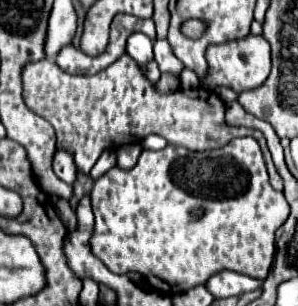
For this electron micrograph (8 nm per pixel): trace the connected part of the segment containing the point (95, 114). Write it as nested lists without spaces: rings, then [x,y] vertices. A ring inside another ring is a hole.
[[[128,54],[120,56],[112,66],[96,76],[72,76],[50,60],[28,62],[22,68],[22,96],[32,112],[54,126],[58,148],[64,148],[68,154],[72,154],[78,170],[84,174],[92,170],[104,148],[124,144],[134,138],[144,138],[148,134],[160,134],[168,140],[168,144],[184,146],[194,152],[222,148],[226,142],[230,142],[230,138],[250,134],[260,144],[270,184],[276,190],[282,190],[282,178],[276,172],[263,134],[254,128],[226,126],[224,102],[216,92],[202,88],[180,88],[172,94],[162,94]],[[207,102],[213,102],[213,106]]]

